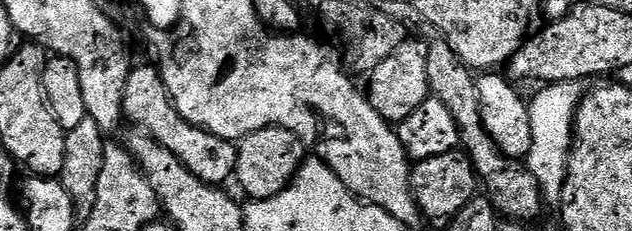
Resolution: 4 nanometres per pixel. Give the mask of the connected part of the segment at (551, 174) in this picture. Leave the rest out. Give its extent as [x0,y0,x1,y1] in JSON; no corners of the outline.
[524,82,584,203]

